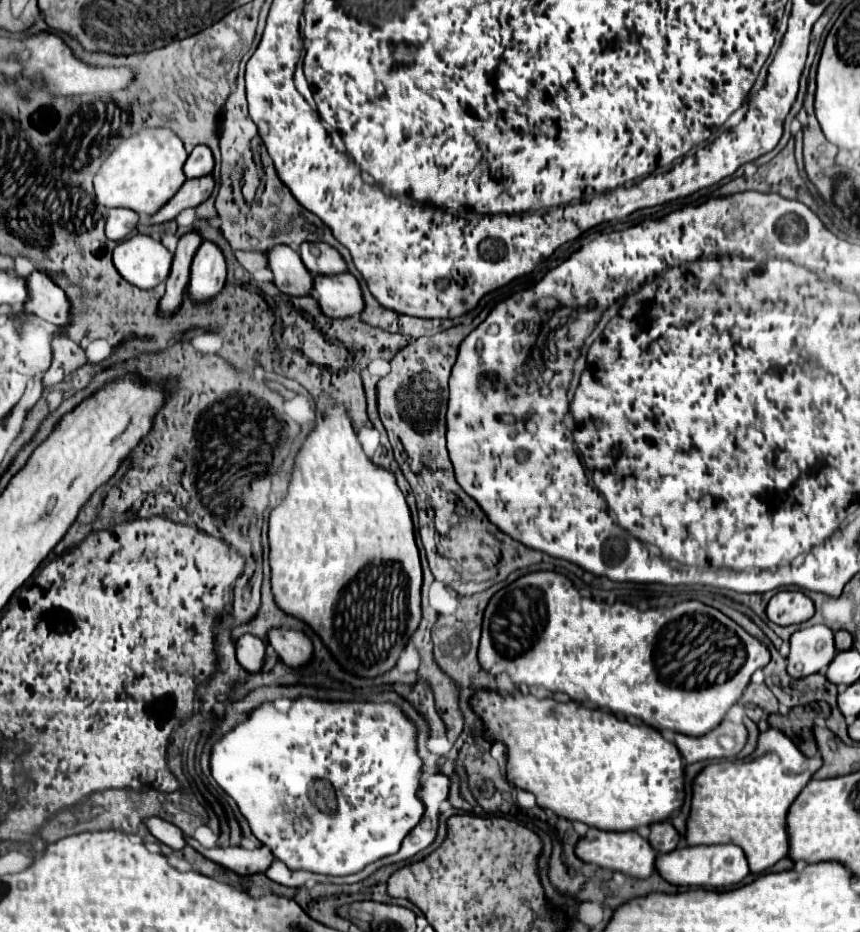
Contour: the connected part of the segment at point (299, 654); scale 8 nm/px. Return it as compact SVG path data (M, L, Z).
M272 629L268 633L270 645L278 653L278 657L292 669L300 669L312 661L314 651L310 639L294 629Z

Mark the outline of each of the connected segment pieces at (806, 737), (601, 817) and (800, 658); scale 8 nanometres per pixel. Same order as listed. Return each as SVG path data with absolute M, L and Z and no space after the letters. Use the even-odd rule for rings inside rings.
M806 705L806 707L794 707L788 715L770 715L768 723L774 729L780 729L786 737L790 737L790 741L806 755L806 757L814 757L818 753L816 749L816 741L812 735L812 725L814 719L818 715L818 709L814 705Z
M480 689L470 697L470 705L472 705L472 711L476 715L480 715L480 719L482 719L484 739L490 741L490 743L500 741L508 749L508 759L506 759L506 779L508 779L508 783L518 787L518 789L530 791L536 797L536 803L542 809L550 809L550 811L554 811L556 815L560 815L560 817L564 817L568 821L582 821L582 823L586 823L590 827L602 829L602 831L630 831L630 829L636 829L640 825L652 825L652 823L668 819L674 811L680 809L680 805L684 801L682 757L678 755L678 749L674 747L674 743L666 741L656 729L652 729L648 725L632 725L628 721L618 719L616 715L610 715L610 713L604 713L604 711L598 711L598 709L586 709L584 705L574 703L574 701L558 703L558 701L554 701L550 697L538 699L532 693L522 693L518 689L508 693L508 695L500 695L496 689Z
M826 625L800 629L790 637L788 675L802 679L812 673L824 673L834 655L834 631L830 631Z

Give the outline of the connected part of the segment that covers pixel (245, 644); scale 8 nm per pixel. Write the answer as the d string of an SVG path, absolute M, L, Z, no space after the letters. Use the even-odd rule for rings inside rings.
M244 635L236 641L236 657L248 673L260 673L266 657L266 645L254 635Z

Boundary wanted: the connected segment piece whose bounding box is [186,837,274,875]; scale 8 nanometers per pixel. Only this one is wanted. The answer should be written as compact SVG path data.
M186 839L186 843L190 847L194 847L198 853L202 853L206 859L238 873L238 875L254 875L254 873L264 873L272 861L274 861L274 855L268 847L258 847L258 849L244 849L244 847L228 847L228 849L222 849L222 847L212 847L212 849L206 849L202 847L196 839Z

